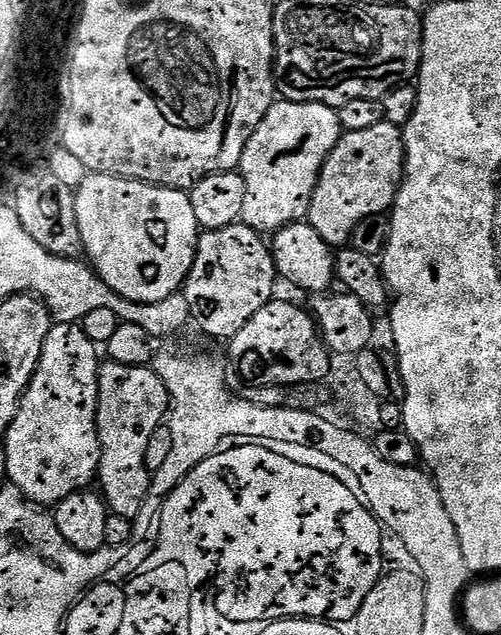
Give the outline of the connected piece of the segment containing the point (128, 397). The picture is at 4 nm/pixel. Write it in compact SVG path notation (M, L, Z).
M109 361L99 366L98 440L102 456L96 483L111 515L135 520L145 504L152 476L145 465L148 441L164 423L170 406L170 395L166 392L164 381L150 367L133 367Z

